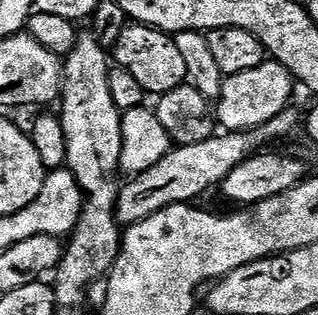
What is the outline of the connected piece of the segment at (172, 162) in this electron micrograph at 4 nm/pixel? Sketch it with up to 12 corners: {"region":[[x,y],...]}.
{"region":[[302,119],[173,146],[116,199],[125,228],[219,188],[242,161]]}

